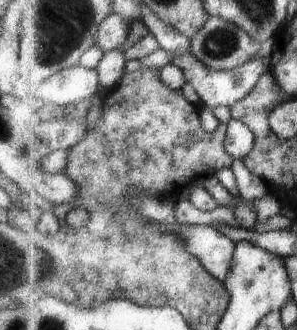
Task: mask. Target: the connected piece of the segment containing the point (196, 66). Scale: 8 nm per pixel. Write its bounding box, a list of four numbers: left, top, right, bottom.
[172,47,270,109]

